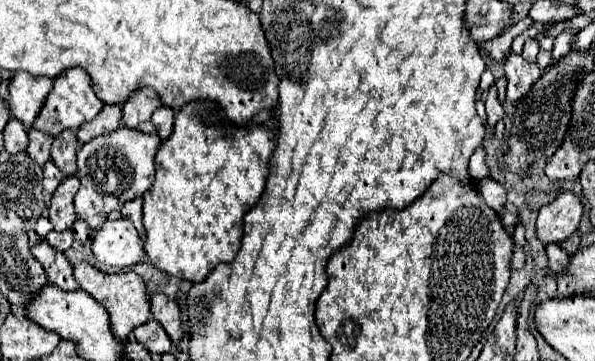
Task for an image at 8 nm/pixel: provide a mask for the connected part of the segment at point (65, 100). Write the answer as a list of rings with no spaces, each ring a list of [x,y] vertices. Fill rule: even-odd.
[[[70,68],[70,70],[64,70],[60,76],[54,78],[54,88],[52,88],[52,94],[46,96],[44,100],[44,106],[38,114],[38,118],[34,120],[34,128],[36,130],[42,130],[50,136],[58,136],[62,130],[76,130],[80,128],[82,124],[90,122],[102,108],[102,100],[94,94],[92,90],[92,80],[90,76],[82,70],[82,68]]]

